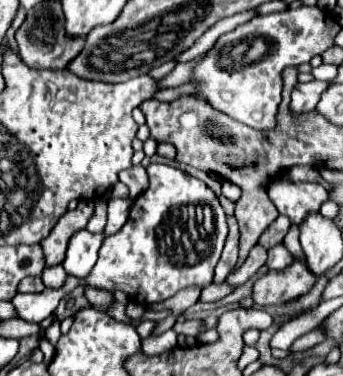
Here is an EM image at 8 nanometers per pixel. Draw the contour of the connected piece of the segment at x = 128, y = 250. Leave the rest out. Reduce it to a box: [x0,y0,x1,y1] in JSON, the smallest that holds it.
[85,164,225,306]

